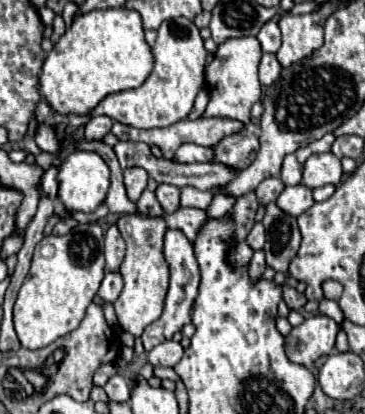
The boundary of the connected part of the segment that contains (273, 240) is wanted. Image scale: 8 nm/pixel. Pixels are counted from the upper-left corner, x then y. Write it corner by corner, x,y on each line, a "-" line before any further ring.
267,203
263,225
267,235
267,243
263,247
267,265
275,271
287,273
287,263
295,257
301,243
297,221
295,217
283,213
275,203

